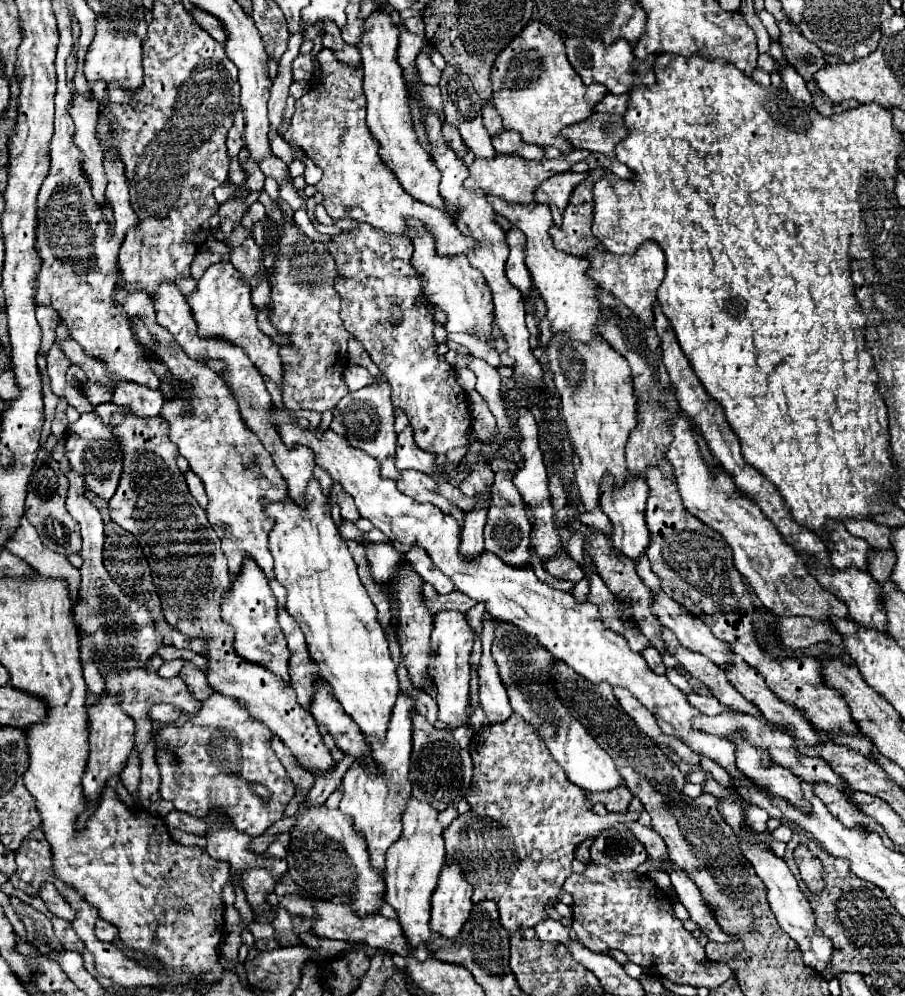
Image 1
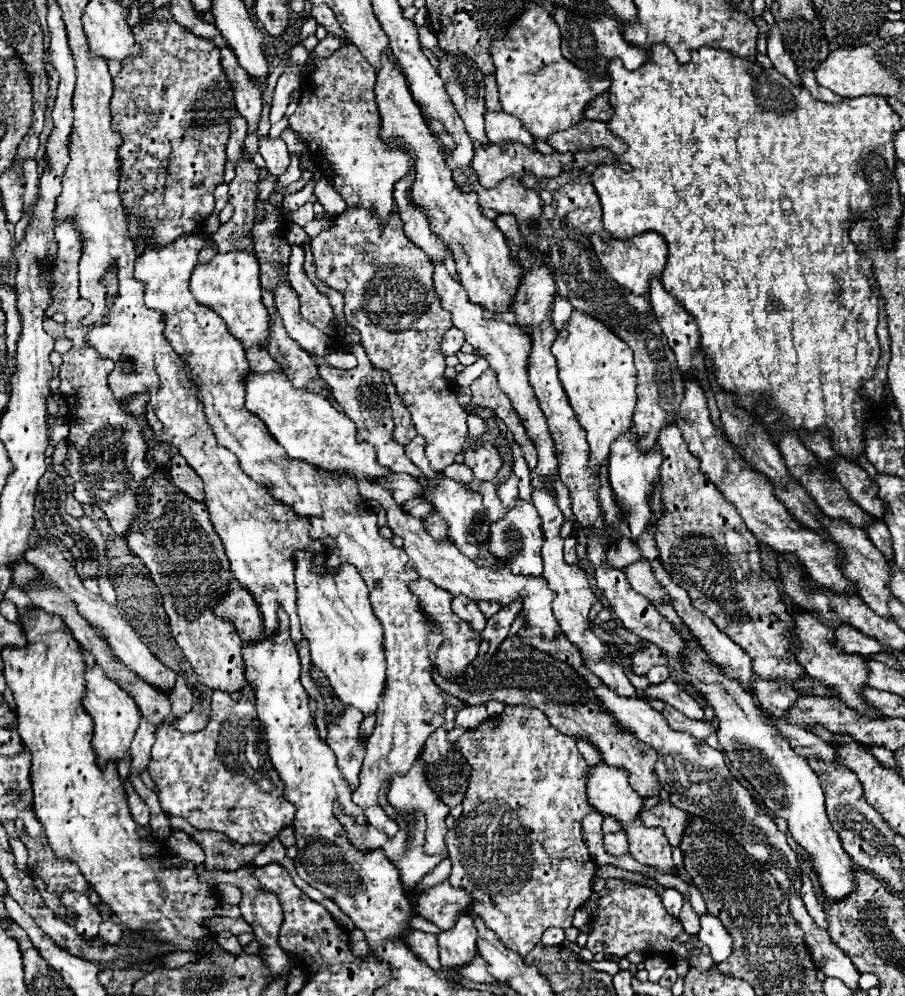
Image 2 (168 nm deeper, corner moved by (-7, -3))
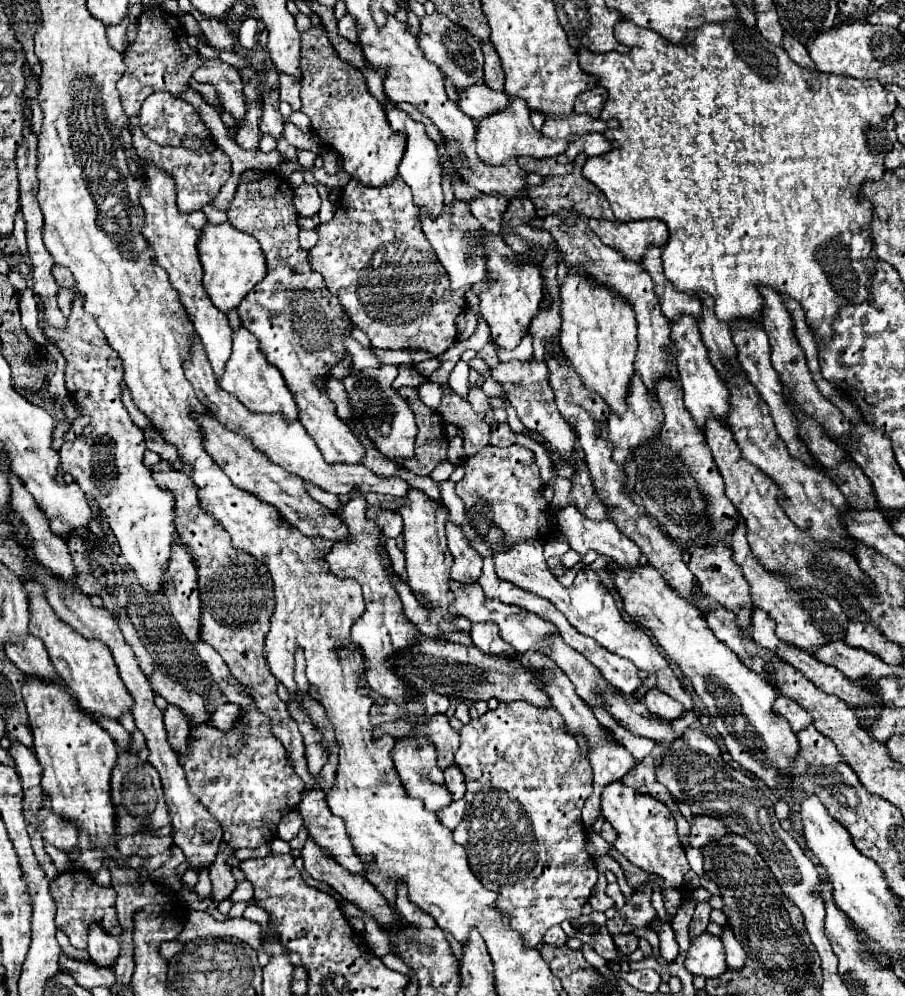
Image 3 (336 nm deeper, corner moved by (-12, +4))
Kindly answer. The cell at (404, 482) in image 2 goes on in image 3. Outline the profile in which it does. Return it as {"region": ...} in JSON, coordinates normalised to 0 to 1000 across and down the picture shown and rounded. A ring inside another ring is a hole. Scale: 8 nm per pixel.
{"region":[[[217,338],[217,344],[212,344],[212,360],[203,364],[203,377],[208,377],[208,383],[212,385],[217,399],[221,401],[221,405],[225,405],[225,409],[230,409],[254,433],[276,439],[285,453],[290,453],[301,465],[314,469],[318,475],[325,475],[336,483],[343,483],[369,497],[380,497],[396,491],[398,495],[431,495],[435,499],[442,499],[442,497],[449,497],[449,493],[453,491],[449,483],[440,479],[433,479],[433,481],[415,479],[402,467],[380,467],[380,465],[362,467],[354,457],[354,451],[349,449],[349,445],[345,445],[345,439],[336,433],[331,423],[314,425],[312,417],[283,417],[281,413],[274,413],[259,397],[250,395],[239,387],[239,379],[230,364],[230,358],[225,356],[225,346],[221,344],[221,338]]]}

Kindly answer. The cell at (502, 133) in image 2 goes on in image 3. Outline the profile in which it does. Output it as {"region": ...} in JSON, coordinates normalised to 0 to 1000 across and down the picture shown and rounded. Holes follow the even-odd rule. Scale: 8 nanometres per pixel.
{"region":[[[537,81],[526,83],[517,87],[517,91],[506,93],[506,107],[522,119],[533,119],[550,109],[557,109],[559,105],[561,105],[561,97],[557,93],[544,91],[537,85]]]}

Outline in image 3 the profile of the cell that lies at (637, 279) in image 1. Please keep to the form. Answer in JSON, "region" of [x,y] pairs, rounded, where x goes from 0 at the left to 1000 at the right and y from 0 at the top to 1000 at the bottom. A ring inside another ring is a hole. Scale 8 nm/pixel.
{"region":[[[652,220],[650,226],[670,246],[683,250],[692,260],[707,264],[718,246],[734,248],[738,242],[738,228],[729,220],[709,222],[663,222]]]}

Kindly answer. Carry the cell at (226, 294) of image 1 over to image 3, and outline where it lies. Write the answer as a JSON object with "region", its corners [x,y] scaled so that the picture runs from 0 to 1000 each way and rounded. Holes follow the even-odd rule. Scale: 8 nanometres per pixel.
{"region":[[[228,224],[223,230],[223,238],[219,240],[219,256],[225,270],[225,290],[234,304],[245,312],[252,314],[254,310],[261,310],[265,302],[272,298],[272,294],[292,280],[294,264],[287,246],[278,236],[263,232],[256,228],[256,224],[243,224],[234,226]]]}

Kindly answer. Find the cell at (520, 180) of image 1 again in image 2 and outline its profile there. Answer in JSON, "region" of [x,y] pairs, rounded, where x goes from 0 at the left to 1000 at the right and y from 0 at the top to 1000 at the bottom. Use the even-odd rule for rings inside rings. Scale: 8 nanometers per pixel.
{"region":[[[573,143],[567,145],[540,145],[540,147],[531,147],[525,157],[520,167],[525,169],[527,177],[529,177],[529,185],[534,189],[545,189],[549,187],[554,181],[558,179],[573,179],[578,181],[578,177],[593,177],[593,179],[613,179],[622,173],[624,169],[624,157],[620,155],[611,155],[611,157],[600,157],[593,151],[587,151],[582,147],[576,147]]]}

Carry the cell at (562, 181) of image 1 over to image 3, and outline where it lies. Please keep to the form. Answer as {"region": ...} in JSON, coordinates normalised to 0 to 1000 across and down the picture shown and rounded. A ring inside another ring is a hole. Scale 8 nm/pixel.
{"region":[[[575,158],[571,160],[573,167],[581,172],[581,174],[594,174],[599,178],[603,176],[614,176],[614,162],[606,160],[606,166],[601,164],[603,160],[588,160],[586,158]]]}

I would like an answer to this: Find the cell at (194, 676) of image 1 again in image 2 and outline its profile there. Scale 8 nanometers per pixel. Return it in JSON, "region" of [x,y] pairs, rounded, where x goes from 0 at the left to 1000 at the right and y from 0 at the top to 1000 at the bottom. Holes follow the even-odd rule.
{"region":[[[196,677],[196,685],[193,685],[187,701],[189,701],[191,713],[185,719],[185,723],[180,723],[180,727],[187,727],[191,721],[198,721],[198,719],[207,717],[213,711],[213,693],[209,691],[209,687],[207,687],[202,677]]]}

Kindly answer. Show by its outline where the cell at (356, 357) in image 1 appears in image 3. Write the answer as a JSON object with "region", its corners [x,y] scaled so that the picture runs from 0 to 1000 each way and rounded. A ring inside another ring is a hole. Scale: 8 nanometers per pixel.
{"region":[[[442,391],[440,397],[453,407],[460,427],[462,427],[462,439],[460,439],[460,453],[455,461],[446,461],[446,469],[460,477],[475,477],[480,469],[488,463],[495,463],[495,441],[491,439],[491,423],[486,423],[486,415],[473,411],[460,391]]]}

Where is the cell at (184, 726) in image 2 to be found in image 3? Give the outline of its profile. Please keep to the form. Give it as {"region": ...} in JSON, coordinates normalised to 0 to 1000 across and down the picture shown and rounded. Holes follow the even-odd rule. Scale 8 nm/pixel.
{"region":[[[250,706],[234,716],[234,728],[243,734],[254,734],[265,724],[265,710],[259,706]]]}

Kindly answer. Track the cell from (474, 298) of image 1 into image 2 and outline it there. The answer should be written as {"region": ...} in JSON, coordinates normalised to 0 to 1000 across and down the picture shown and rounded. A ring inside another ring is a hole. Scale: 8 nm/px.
{"region":[[[456,175],[443,179],[436,185],[436,203],[439,203],[439,215],[443,217],[445,225],[448,225],[448,235],[450,239],[463,247],[476,261],[492,261],[494,257],[498,257],[498,251],[494,245],[490,245],[490,241],[476,231],[472,215],[467,215],[465,211],[456,209],[450,201],[452,197],[452,189],[456,185]]]}

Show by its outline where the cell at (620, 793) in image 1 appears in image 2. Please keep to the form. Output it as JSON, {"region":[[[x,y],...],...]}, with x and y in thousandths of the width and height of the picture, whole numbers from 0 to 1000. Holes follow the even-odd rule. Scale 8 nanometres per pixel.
{"region":[[[733,803],[733,807],[726,807],[724,811],[715,813],[710,811],[710,817],[706,817],[706,823],[710,829],[717,831],[733,831],[737,837],[737,843],[741,849],[750,849],[755,831],[759,827],[759,817],[750,811],[746,811],[741,805]]]}

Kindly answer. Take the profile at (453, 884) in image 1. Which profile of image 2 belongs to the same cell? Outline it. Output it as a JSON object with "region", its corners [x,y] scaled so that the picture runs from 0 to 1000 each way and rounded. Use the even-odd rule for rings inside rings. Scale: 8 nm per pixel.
{"region":[[[507,918],[503,930],[498,934],[487,934],[483,944],[485,944],[485,958],[487,958],[490,974],[507,982],[501,976],[501,972],[512,970],[514,966],[520,966],[527,956],[525,954],[527,934],[523,928],[523,918]]]}

